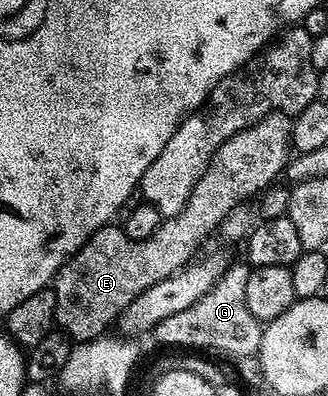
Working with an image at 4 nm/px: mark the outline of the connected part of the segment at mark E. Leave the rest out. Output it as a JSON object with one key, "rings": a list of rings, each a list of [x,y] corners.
{"rings":[[[272,110],[258,119],[250,127],[244,127],[236,132],[230,139],[217,144],[217,148],[210,157],[210,163],[206,171],[196,181],[192,188],[188,201],[180,213],[163,218],[160,229],[152,233],[152,237],[133,239],[126,235],[121,226],[107,225],[99,229],[86,244],[77,251],[73,257],[58,270],[52,280],[52,286],[56,293],[55,324],[60,328],[61,334],[79,343],[88,342],[98,336],[105,336],[108,329],[106,326],[113,324],[122,310],[144,289],[152,289],[156,281],[164,281],[172,277],[176,272],[187,266],[193,260],[198,246],[209,237],[213,231],[217,232],[228,216],[235,214],[236,209],[245,199],[257,196],[275,182],[274,179],[281,171],[287,170],[292,159],[292,144],[290,142],[291,116],[284,112]]]}

